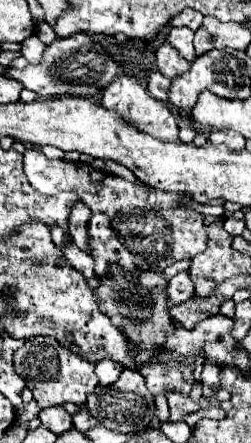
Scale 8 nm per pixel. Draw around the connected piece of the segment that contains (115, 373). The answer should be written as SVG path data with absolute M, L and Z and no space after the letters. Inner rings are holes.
M101 361L95 367L95 375L97 375L97 379L99 379L101 385L115 383L117 377L121 375L121 371L123 371L123 367L117 365L117 363L113 363L113 361Z

